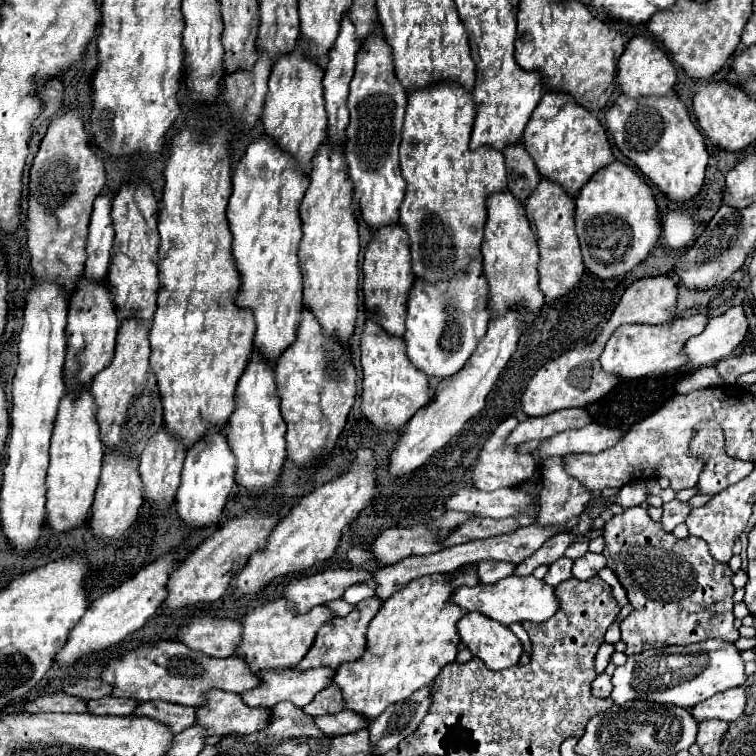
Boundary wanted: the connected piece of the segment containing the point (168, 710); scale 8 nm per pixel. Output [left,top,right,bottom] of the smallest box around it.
[135,701,197,733]

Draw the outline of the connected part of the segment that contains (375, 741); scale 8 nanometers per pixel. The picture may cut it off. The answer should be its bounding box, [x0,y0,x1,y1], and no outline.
[369,683,435,755]

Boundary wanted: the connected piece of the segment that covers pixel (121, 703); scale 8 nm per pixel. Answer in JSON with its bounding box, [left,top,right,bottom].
[89,697,137,715]

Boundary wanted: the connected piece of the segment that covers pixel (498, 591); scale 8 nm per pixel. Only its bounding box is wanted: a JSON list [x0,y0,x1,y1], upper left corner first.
[453,577,559,625]

